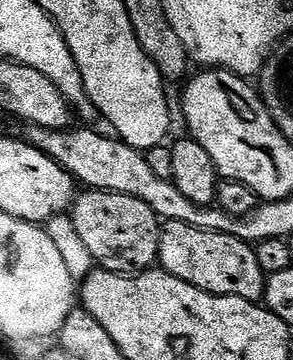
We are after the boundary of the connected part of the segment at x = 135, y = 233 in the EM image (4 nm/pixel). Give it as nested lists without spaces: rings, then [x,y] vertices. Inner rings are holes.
[[[89,189],[82,197],[80,194],[76,198],[72,213],[71,225],[79,225],[81,234],[84,234],[80,244],[108,272],[129,275],[134,271],[152,270],[158,264],[163,221],[143,199],[107,193],[103,189]]]

